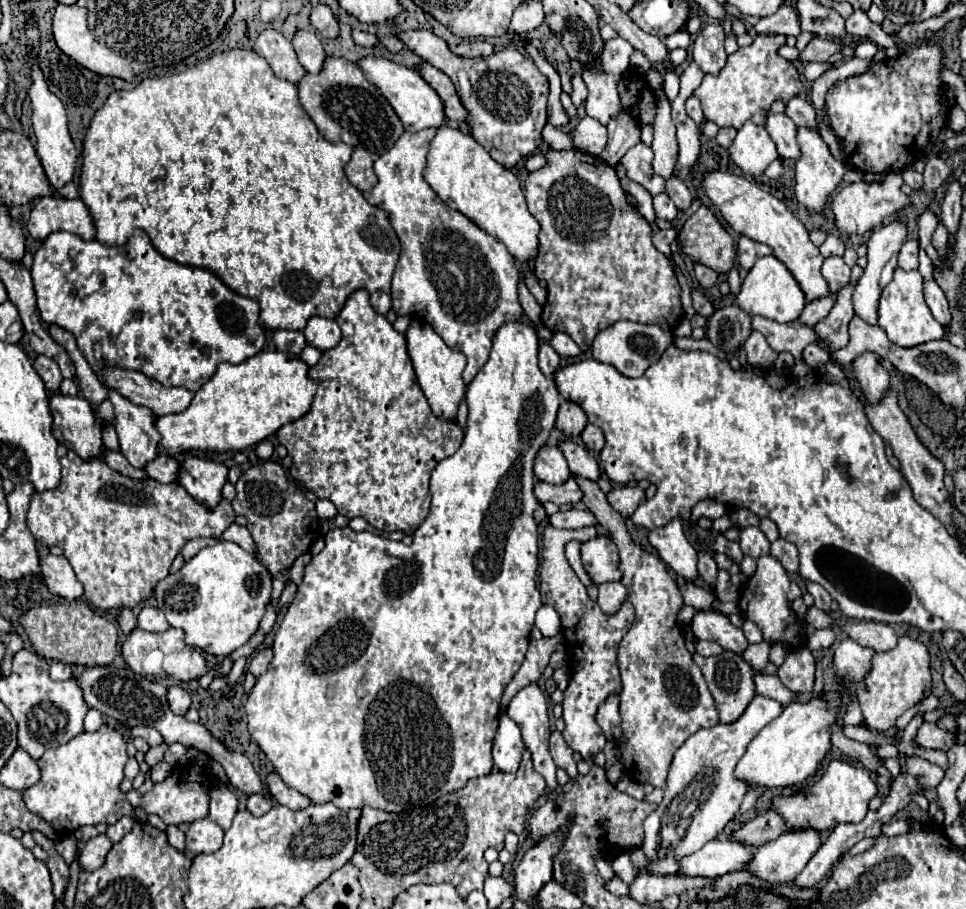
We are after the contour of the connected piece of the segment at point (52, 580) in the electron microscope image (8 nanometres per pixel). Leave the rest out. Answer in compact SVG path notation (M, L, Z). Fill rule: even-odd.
M48 554L42 562L42 578L44 578L44 584L48 586L48 590L56 596L62 596L66 598L68 602L72 600L78 600L82 594L84 594L84 588L82 584L78 582L70 562L64 558L64 556L54 556L54 554Z

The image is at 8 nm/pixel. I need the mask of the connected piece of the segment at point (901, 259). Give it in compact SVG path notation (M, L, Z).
M918 240L904 242L900 256L898 256L898 268L902 268L902 270L918 268Z

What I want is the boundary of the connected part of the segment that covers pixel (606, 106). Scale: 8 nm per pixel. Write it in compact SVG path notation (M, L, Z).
M616 36L612 40L606 40L604 42L604 48L600 52L600 62L596 66L582 66L580 68L580 76L588 88L588 100L586 100L586 116L590 118L596 118L598 122L606 124L610 118L614 118L620 110L622 110L622 104L620 104L620 96L618 96L618 82L622 80L622 74L628 70L630 66L630 56L632 56L634 48L630 42L626 42L624 38Z

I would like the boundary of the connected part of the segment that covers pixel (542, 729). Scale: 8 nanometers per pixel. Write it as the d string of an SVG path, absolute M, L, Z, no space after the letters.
M530 684L522 690L518 690L518 694L512 698L510 706L508 706L508 716L518 724L518 728L522 730L522 740L524 746L532 752L532 760L534 760L534 770L540 772L548 784L548 788L552 790L550 798L556 798L556 764L548 752L548 736L550 736L550 720L548 720L548 702L544 692L538 688L538 684Z

